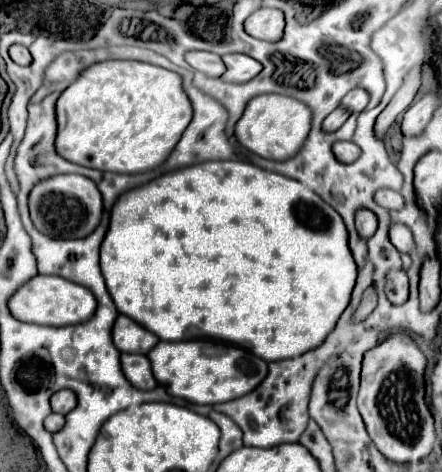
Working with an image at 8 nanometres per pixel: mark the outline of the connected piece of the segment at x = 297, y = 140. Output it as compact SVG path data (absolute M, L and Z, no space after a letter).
M262 94L248 102L234 130L236 130L238 142L250 152L270 160L286 160L286 158L292 158L302 146L302 142L306 140L310 132L310 120L312 120L310 108L298 102L296 98L290 98L284 94Z

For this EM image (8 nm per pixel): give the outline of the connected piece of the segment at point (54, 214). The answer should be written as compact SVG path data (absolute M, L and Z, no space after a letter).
M58 174L38 182L30 192L28 206L36 230L52 238L84 238L94 232L102 216L102 196L96 184L80 174Z

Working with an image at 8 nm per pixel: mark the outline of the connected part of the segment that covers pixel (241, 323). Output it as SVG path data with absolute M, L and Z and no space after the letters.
M210 160L184 166L144 186L124 192L116 200L110 214L110 226L100 246L100 268L118 312L134 318L140 326L146 326L146 330L158 334L160 340L190 340L198 336L222 338L232 344L242 345L266 362L294 358L320 346L348 306L352 288L356 284L356 262L348 248L348 232L338 212L322 202L322 198L318 198L318 194L314 194L306 184L286 178L278 172L258 168L244 160Z

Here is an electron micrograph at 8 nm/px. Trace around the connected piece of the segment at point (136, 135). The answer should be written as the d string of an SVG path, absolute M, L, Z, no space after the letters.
M106 60L88 66L56 102L56 150L62 158L108 172L134 174L160 166L192 120L182 78L166 68Z

